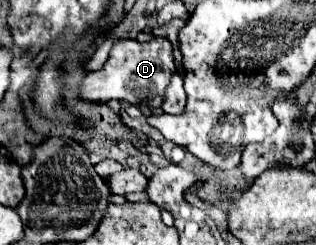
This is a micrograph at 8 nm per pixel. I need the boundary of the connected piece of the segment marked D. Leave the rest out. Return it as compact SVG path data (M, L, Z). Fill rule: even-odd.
M124 39L112 47L110 57L100 71L86 75L86 79L78 87L78 97L82 101L96 103L116 99L138 107L160 107L162 93L174 73L178 73L178 69L174 65L172 45L168 39L152 39L146 43Z

